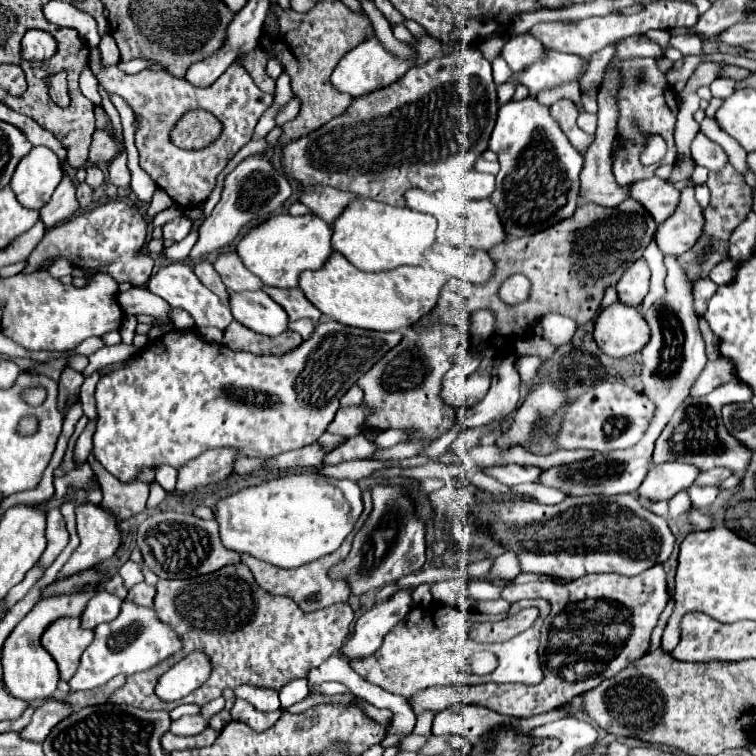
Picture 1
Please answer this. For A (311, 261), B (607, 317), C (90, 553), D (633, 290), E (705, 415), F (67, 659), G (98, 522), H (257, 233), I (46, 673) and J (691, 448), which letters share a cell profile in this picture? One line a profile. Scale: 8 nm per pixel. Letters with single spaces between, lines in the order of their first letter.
A H
B
C G
D
E J
F
I

